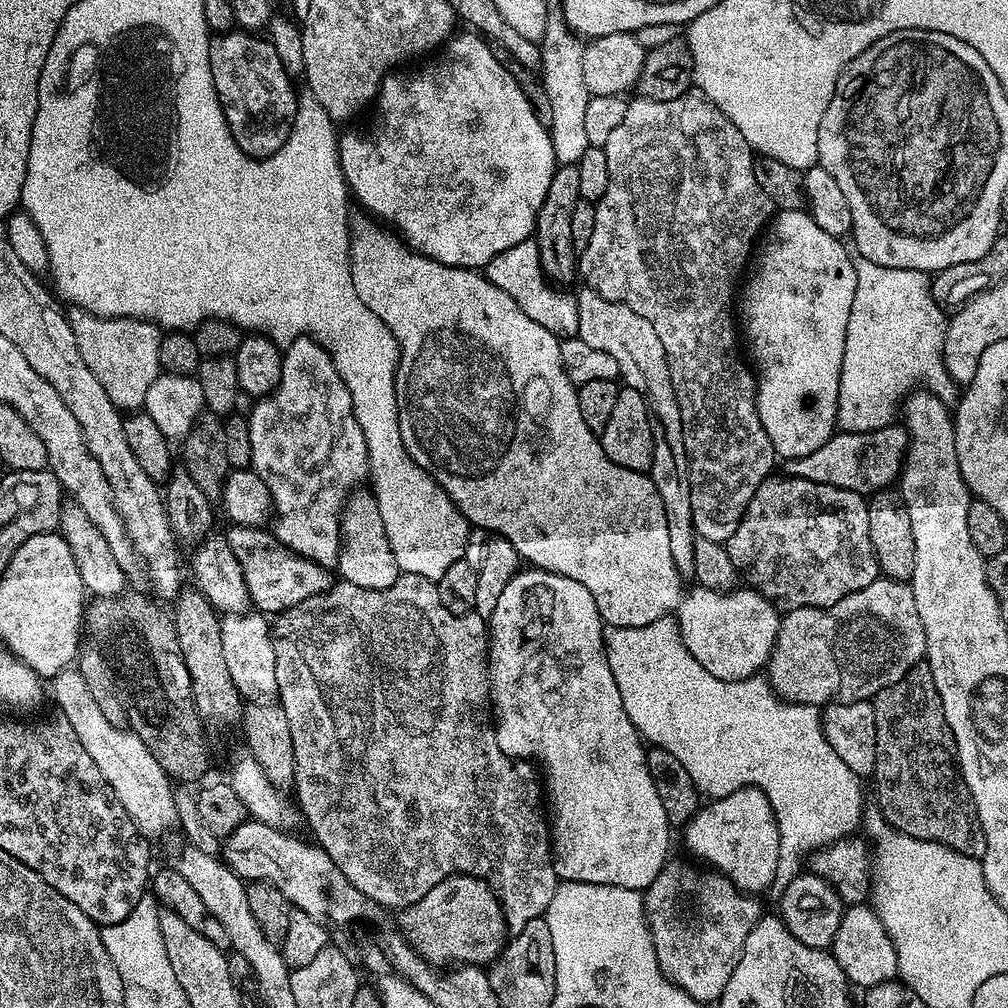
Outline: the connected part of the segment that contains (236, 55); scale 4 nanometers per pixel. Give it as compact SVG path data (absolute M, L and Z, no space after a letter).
M229 30L213 35L208 41L210 74L214 78L214 90L230 126L230 134L236 145L253 158L273 156L286 142L298 114L298 93L292 89L293 77L289 76L286 66L282 66L282 58L278 58L278 50L274 50L271 39L261 36L248 30Z

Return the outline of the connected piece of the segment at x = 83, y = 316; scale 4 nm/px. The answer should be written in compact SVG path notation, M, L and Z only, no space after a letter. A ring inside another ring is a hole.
M75 306L69 309L66 315L78 342L78 354L82 354L82 362L90 366L94 378L102 382L110 402L121 410L143 409L146 390L150 390L154 378L162 374L161 329L150 320L132 320L129 316L94 316Z

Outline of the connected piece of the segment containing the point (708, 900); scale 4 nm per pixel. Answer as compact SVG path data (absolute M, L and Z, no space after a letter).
M665 866L643 893L654 954L658 954L658 966L669 982L702 1006L708 1006L711 1000L712 1003L719 1001L722 990L726 990L726 982L730 982L730 974L734 974L734 966L738 966L738 958L742 958L746 938L750 938L750 930L760 921L762 909L755 895L741 892L728 877L715 870L695 872L692 868L672 867Z

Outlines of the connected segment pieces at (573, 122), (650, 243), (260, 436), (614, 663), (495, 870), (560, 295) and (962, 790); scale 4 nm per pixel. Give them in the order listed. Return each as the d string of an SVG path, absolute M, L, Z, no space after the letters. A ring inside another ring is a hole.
M566 34L562 36L545 35L540 44L540 77L546 94L549 95L550 107L553 108L553 121L549 131L555 158L559 165L576 164L590 146L587 141L585 119L591 93L586 90L581 62L581 54L584 53L585 47L579 37Z
M702 94L679 96L673 100L633 99L626 110L626 118L622 118L622 126L614 129L610 139L604 143L603 149L606 163L610 165L610 186L606 186L606 194L596 204L594 235L590 237L590 246L586 246L586 250L579 257L578 268L587 287L610 302L630 306L634 314L642 314L642 318L646 318L646 322L654 326L658 338L662 338L662 350L666 350L670 378L674 382L674 394L678 398L678 410L682 410L682 438L686 446L690 474L690 510L696 534L710 542L724 544L732 537L734 530L738 530L738 522L750 498L754 498L758 486L773 475L772 467L778 463L774 446L762 426L756 409L756 378L753 369L740 361L740 352L736 349L738 328L734 323L734 297L738 292L736 279L739 278L744 263L747 260L749 263L758 237L771 221L774 205L766 190L758 186L758 178L754 174L754 149L746 142L738 126L734 126L734 122L730 122L730 118L726 118L726 114L722 114L722 110L718 110L718 106L714 106L714 102L710 102Z
M299 336L295 342L287 345L287 347L283 349L282 355L284 358L282 362L282 378L278 382L278 386L269 396L259 397L259 399L253 403L256 405L253 406L252 412L249 411L247 413L248 425L250 426L250 450L252 451L250 468L251 471L260 475L262 482L266 482L266 486L268 487L268 493L272 499L272 507L274 509L274 521L276 520L276 528L274 527L276 539L279 540L281 544L286 545L292 552L306 557L307 560L312 560L316 564L332 566L339 561L342 551L340 517L342 515L346 493L349 490L355 489L357 486L363 485L360 484L363 480L365 483L365 481L369 479L366 438L362 434L362 426L358 426L358 422L354 418L350 390L346 390L346 382L342 382L342 378L338 374L334 362L325 348L321 348L311 336Z
M664 616L646 626L609 627L604 634L604 652L610 662L610 674L614 674L614 682L618 682L618 694L622 694L622 706L626 710L630 722L634 722L634 726L640 731L641 737L649 745L662 750L670 750L670 754L674 754L674 758L678 758L678 762L682 762L686 774L690 774L690 778L694 778L694 786L698 791L705 797L719 798L741 790L759 790L767 798L772 806L772 811L776 814L776 829L780 835L780 857L776 863L776 879L774 881L777 889L782 890L794 877L801 875L806 864L806 857L809 854L840 837L852 836L861 827L862 817L866 811L864 792L860 789L861 777L855 776L846 766L846 762L842 762L842 758L838 758L834 746L830 746L830 742L824 733L822 712L817 705L789 704L788 701L781 700L773 692L771 684L759 675L749 676L747 680L714 678L714 674L710 674L710 670L703 668L694 658L694 654L690 654L690 650L684 645L684 637L680 634L679 623L672 616Z
M406 572L400 575L389 588L383 588L382 590L366 590L362 586L354 586L343 582L333 583L330 590L326 590L322 594L314 594L314 598L306 598L306 602L298 602L298 606L279 613L271 621L270 631L272 645L274 646L274 674L278 674L276 696L280 705L286 710L286 722L290 722L290 739L294 741L294 789L296 788L296 794L300 798L300 808L304 811L304 816L308 819L313 834L316 835L314 837L315 843L323 848L324 853L336 863L338 870L342 874L346 874L346 878L351 884L359 892L366 894L373 905L380 907L381 904L384 908L399 910L408 908L414 902L421 900L428 891L434 886L438 886L438 882L442 882L446 877L467 874L486 881L488 887L496 893L496 899L500 902L500 909L504 912L504 923L513 933L522 930L522 926L526 926L526 922L541 919L547 913L550 902L554 899L554 890L558 883L550 839L550 820L546 815L546 800L542 795L542 780L537 769L529 761L516 760L512 756L507 756L502 750L502 746L498 746L498 738L496 737L494 721L490 715L490 701L488 698L488 637L490 633L485 617L477 614L475 610L467 612L464 616L450 614L450 610L446 610L446 606L442 606L442 598L438 598L435 580L427 580L418 574Z
M529 238L518 242L518 246L510 246L510 250L502 250L502 254L495 256L482 272L491 284L498 286L498 290L506 290L506 294L510 294L510 298L514 298L514 302L518 302L522 311L530 314L538 326L546 326L550 334L558 338L572 338L579 333L576 296L550 283L535 239Z
M921 662L903 676L894 686L886 686L871 701L877 737L882 738L882 751L876 757L876 790L880 794L878 807L888 823L906 836L919 840L933 840L945 844L963 856L982 858L986 854L986 834L976 813L976 803L960 773L956 759L956 739L946 722L942 698L934 686L932 671Z

